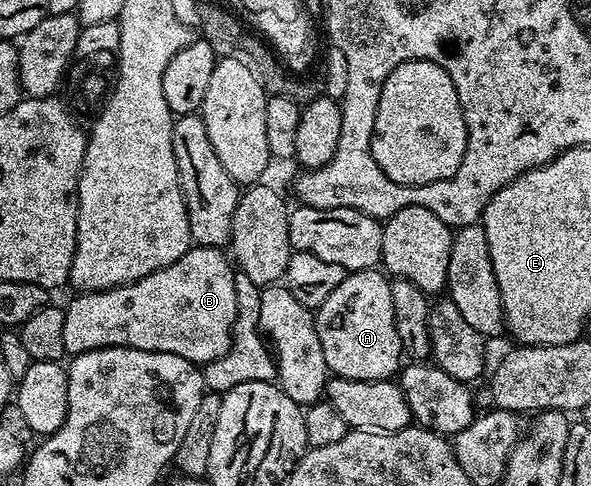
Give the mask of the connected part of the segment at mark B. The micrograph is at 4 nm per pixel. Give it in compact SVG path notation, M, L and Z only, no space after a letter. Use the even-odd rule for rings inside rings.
M192 245L185 256L181 256L181 260L173 260L173 264L131 282L128 286L76 293L76 298L71 303L66 303L63 312L67 354L74 356L95 349L124 346L149 352L175 353L196 364L217 360L229 352L233 324L237 320L235 275L236 271L222 249Z

